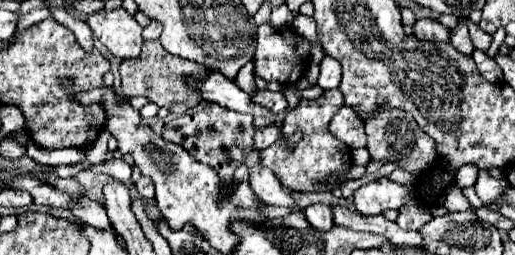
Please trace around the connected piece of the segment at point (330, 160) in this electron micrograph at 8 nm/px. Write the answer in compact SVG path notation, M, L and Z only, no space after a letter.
M325 90L325 94L317 100L305 100L301 98L297 108L293 108L291 112L287 112L285 120L283 120L283 132L285 136L291 136L291 130L303 130L303 138L296 144L293 150L289 150L285 146L285 140L279 138L275 142L275 146L269 146L267 150L261 150L261 160L263 166L273 170L275 176L281 180L283 186L287 186L289 190L297 190L297 192L315 192L317 184L323 182L327 176L331 174L339 174L339 172L347 172L351 168L351 154L349 148L337 140L331 132L329 132L329 122L333 118L333 114L343 106L343 94L339 90Z

